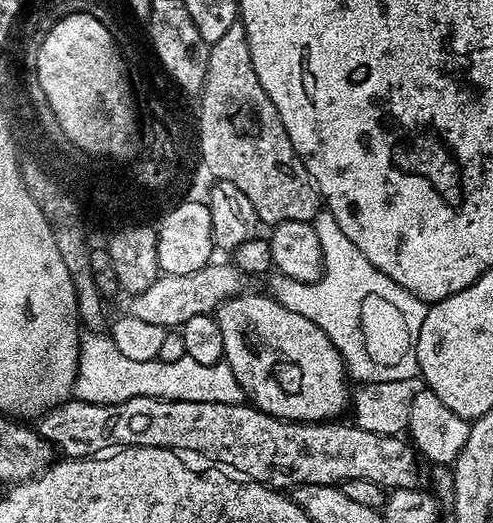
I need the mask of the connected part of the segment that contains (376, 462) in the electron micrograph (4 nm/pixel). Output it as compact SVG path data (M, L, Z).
M146 396L145 398L129 398L129 402L120 404L76 406L74 403L64 402L59 407L38 417L37 431L40 436L45 437L51 443L52 448L67 458L95 458L108 450L125 448L170 448L182 450L184 453L200 452L201 455L208 456L211 462L218 462L220 465L228 464L228 466L223 465L228 469L236 468L236 470L231 470L238 473L240 477L280 490L294 490L302 484L342 486L347 480L357 478L365 478L365 482L380 484L385 490L414 488L420 483L420 461L417 459L414 447L402 435L373 434L369 430L361 430L353 422L339 423L343 422L301 424L298 420L282 420L265 414L260 408L247 402L241 404L181 402L180 400L158 400Z

